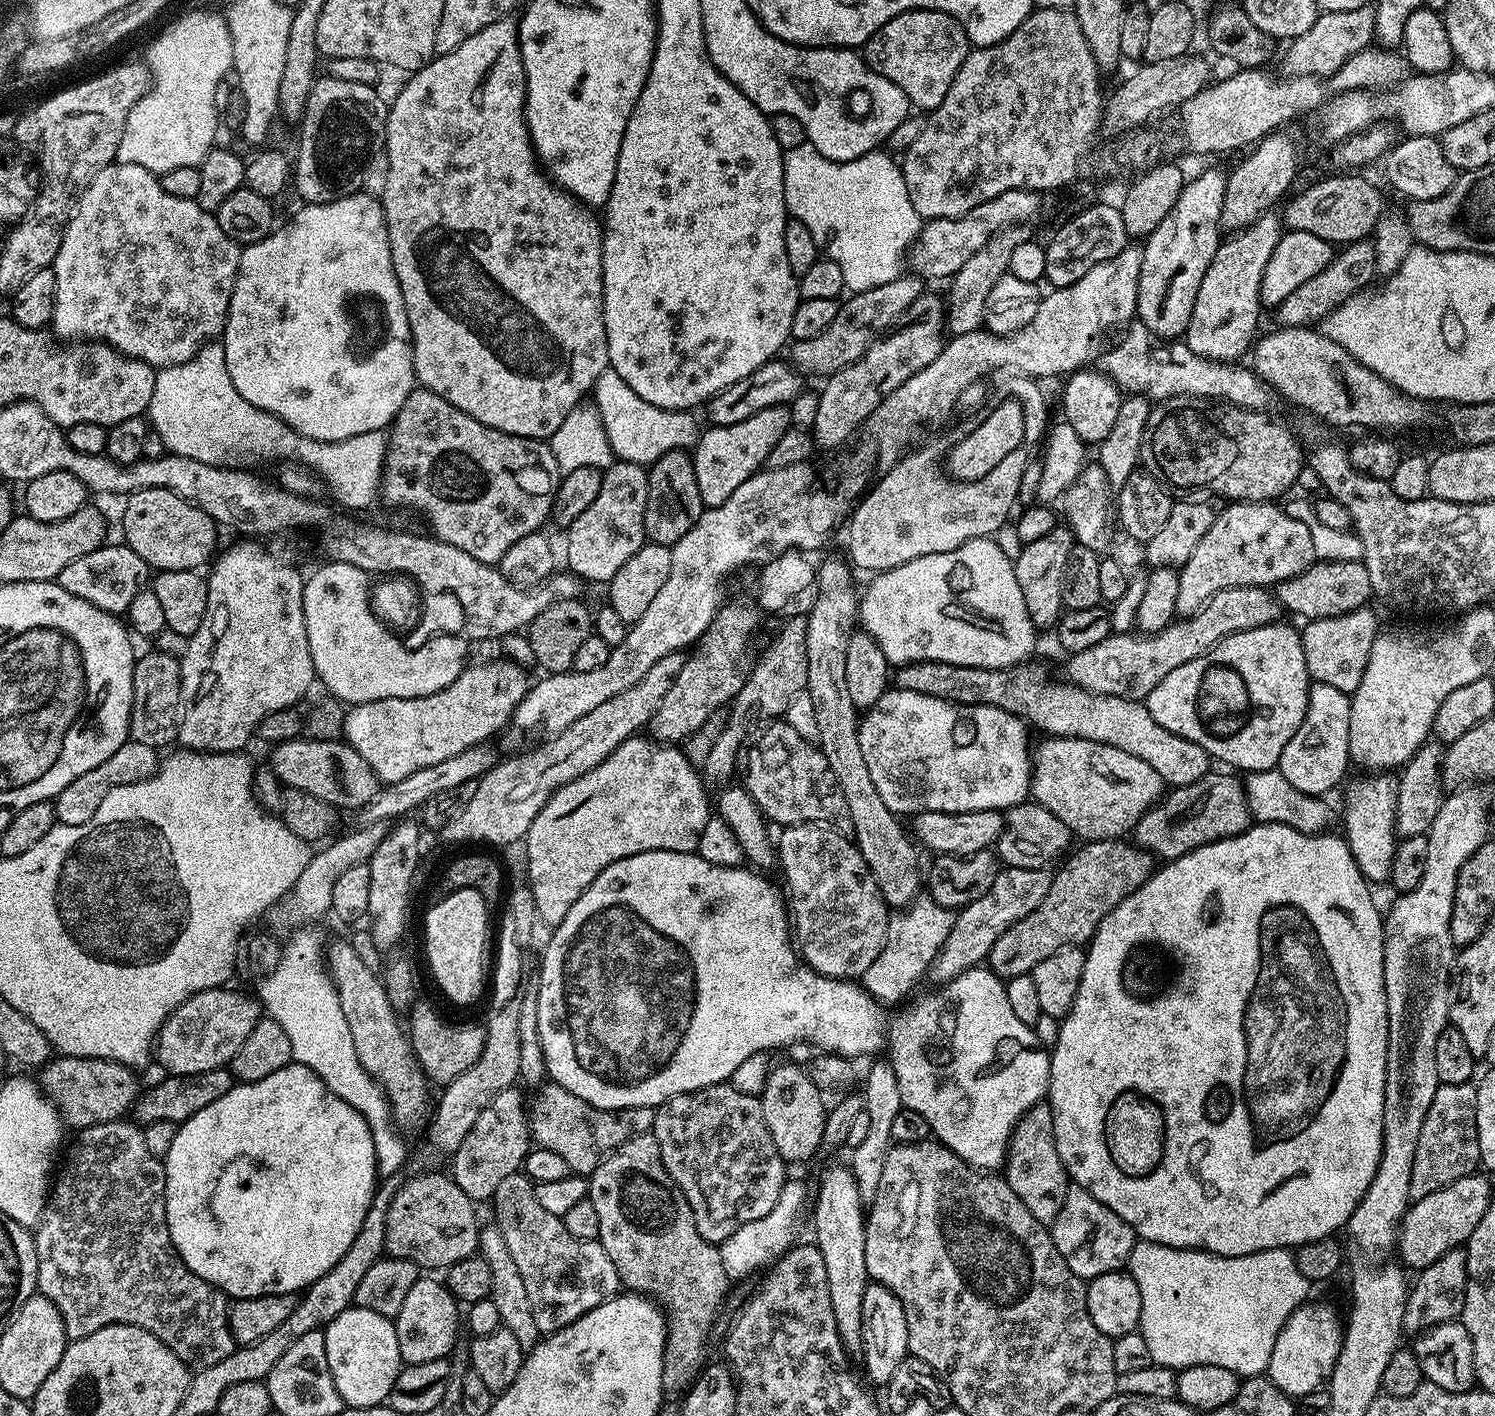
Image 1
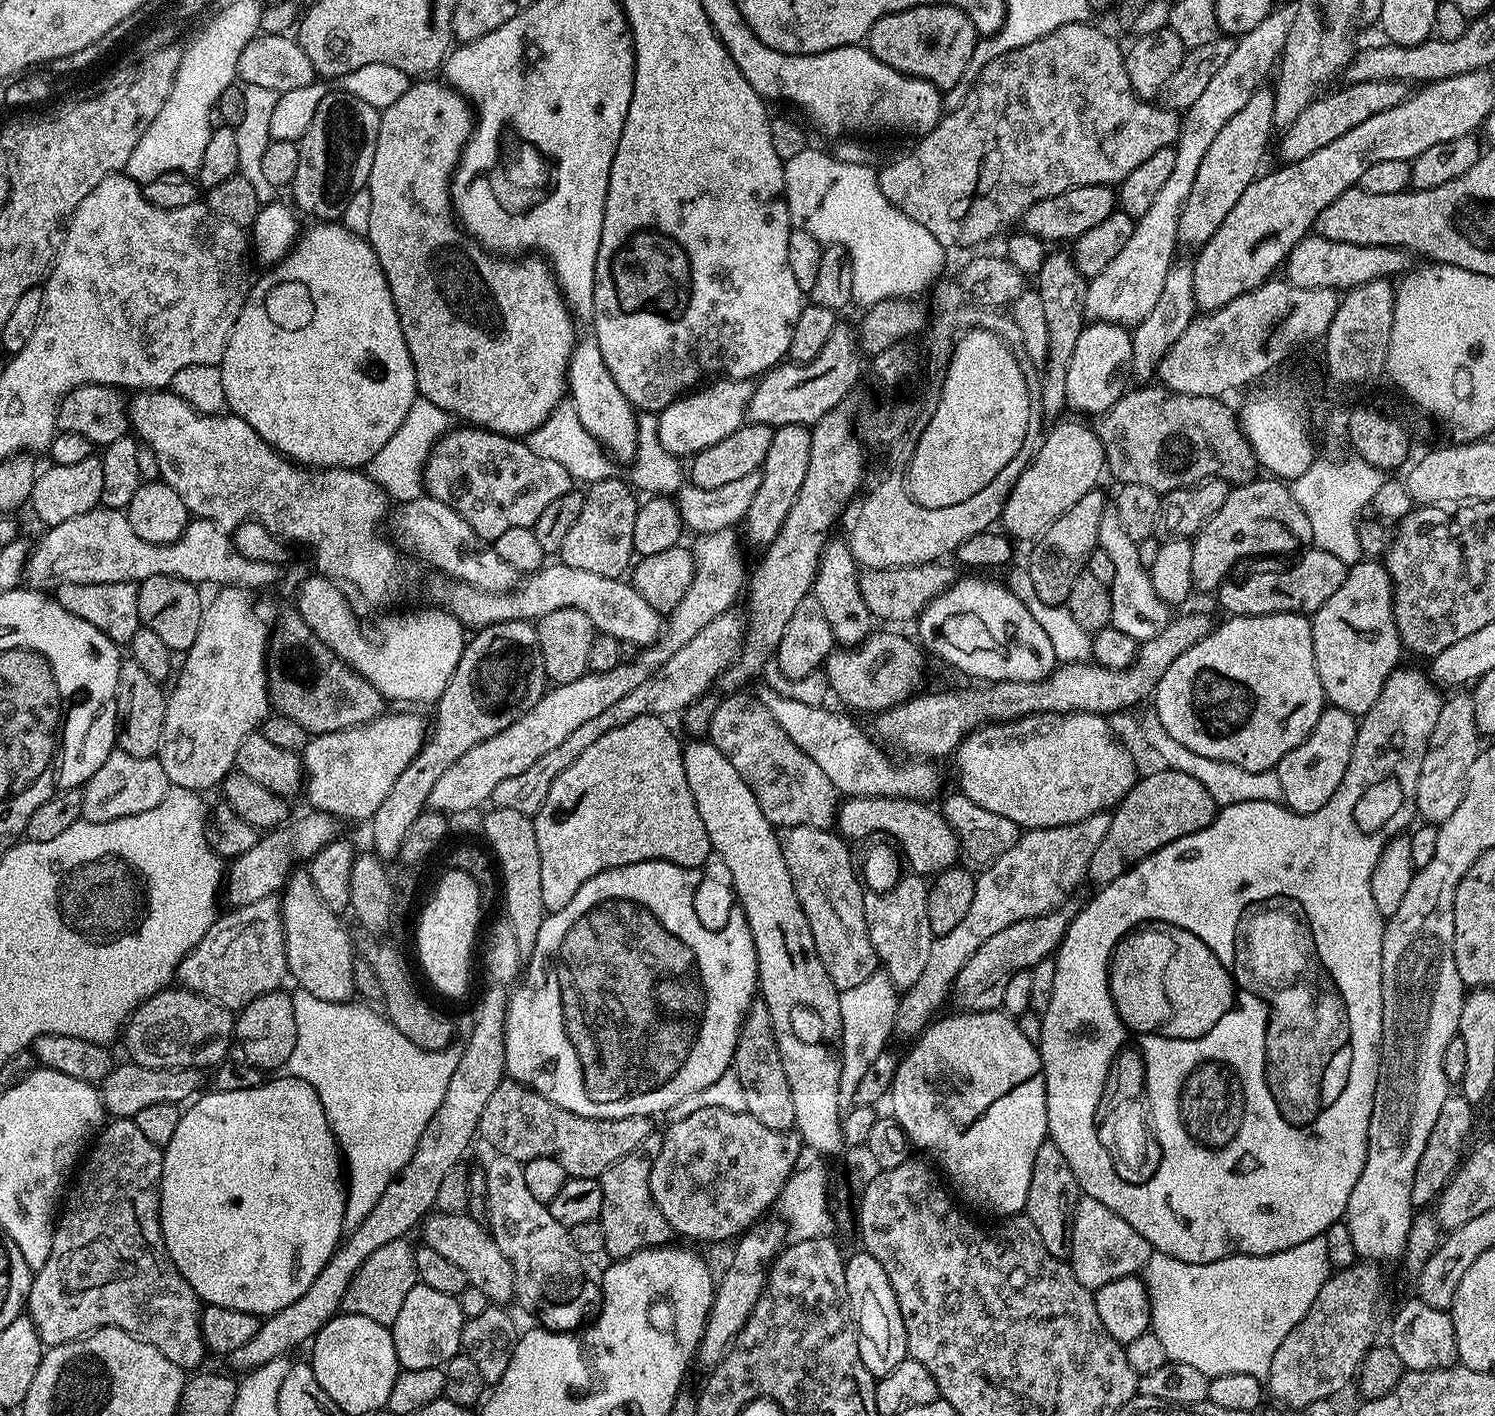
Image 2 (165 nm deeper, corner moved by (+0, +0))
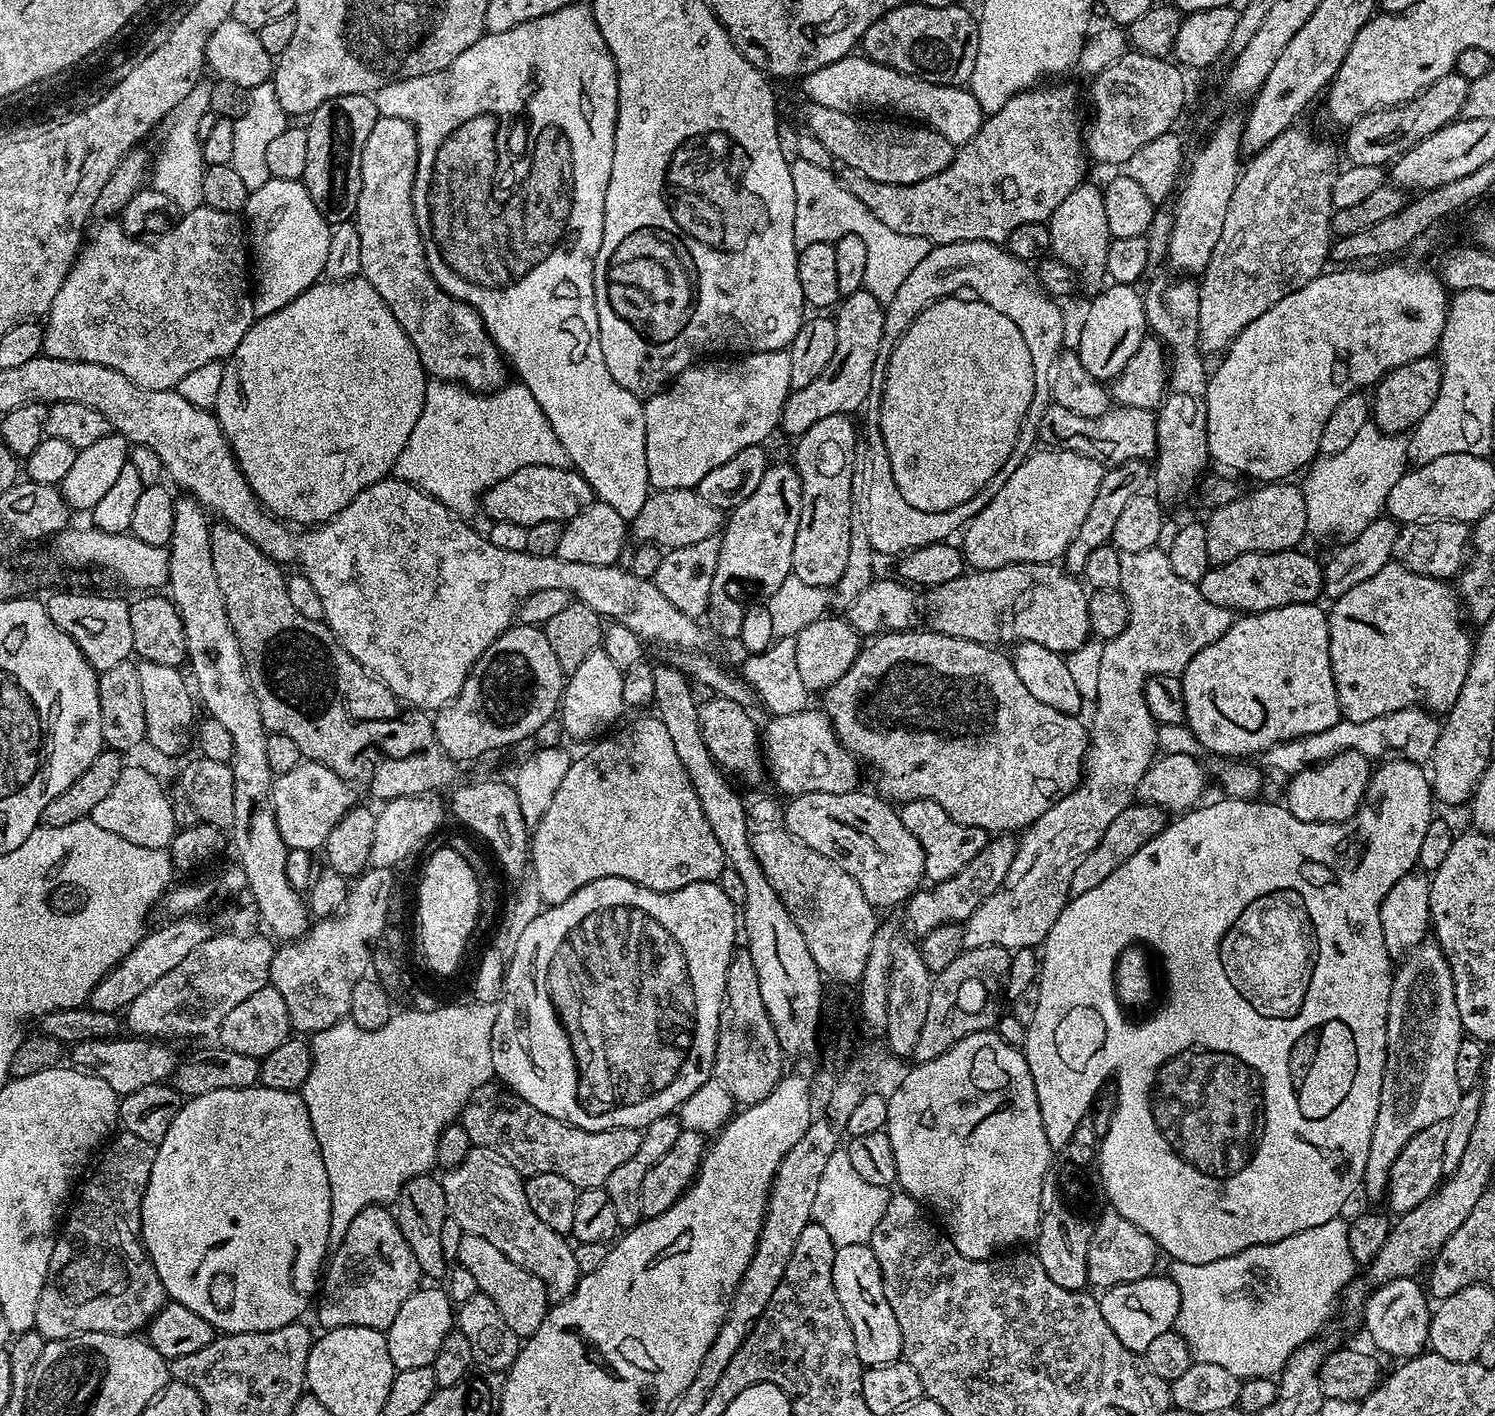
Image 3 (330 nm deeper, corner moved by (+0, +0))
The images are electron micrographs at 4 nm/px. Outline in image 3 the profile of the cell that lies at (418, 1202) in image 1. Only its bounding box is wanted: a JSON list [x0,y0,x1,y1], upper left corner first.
[455,1234,550,1338]

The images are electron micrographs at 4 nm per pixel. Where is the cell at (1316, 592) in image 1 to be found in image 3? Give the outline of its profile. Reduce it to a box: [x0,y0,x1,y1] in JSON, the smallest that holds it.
[1198,551,1324,614]

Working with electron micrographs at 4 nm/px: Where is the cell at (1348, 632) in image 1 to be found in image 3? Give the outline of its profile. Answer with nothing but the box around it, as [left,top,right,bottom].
[1328,562,1474,722]

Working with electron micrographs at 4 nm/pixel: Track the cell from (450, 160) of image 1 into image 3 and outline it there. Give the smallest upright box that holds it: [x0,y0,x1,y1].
[354,115,510,392]

